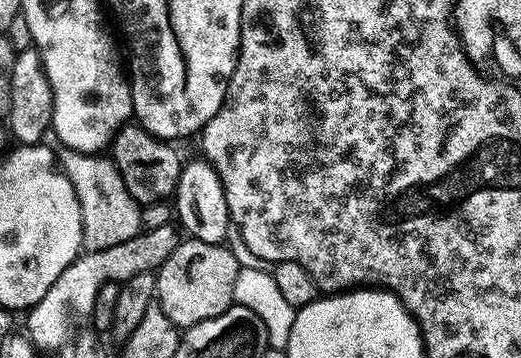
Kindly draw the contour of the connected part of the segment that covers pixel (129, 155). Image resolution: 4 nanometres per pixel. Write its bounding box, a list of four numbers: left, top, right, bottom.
[109,123,181,206]

